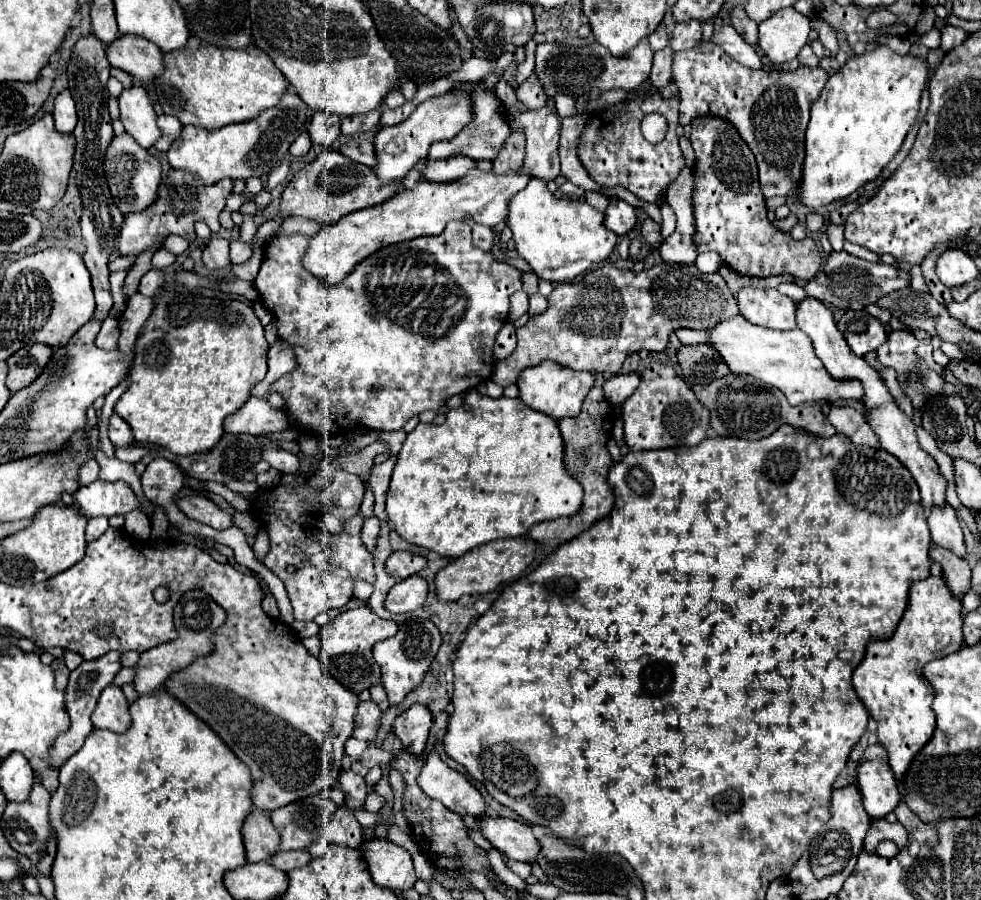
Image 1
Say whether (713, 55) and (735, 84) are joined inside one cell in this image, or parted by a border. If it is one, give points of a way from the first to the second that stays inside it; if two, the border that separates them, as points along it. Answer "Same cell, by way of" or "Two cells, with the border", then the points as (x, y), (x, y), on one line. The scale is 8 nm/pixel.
Same cell, by way of (722, 71)

